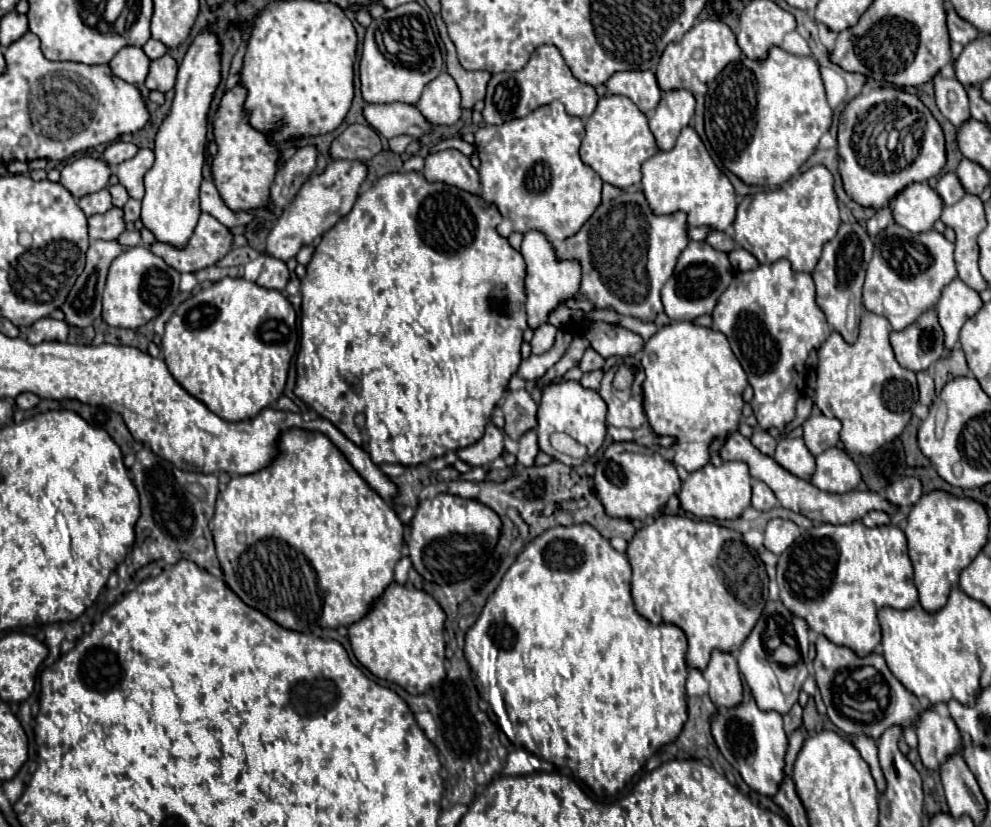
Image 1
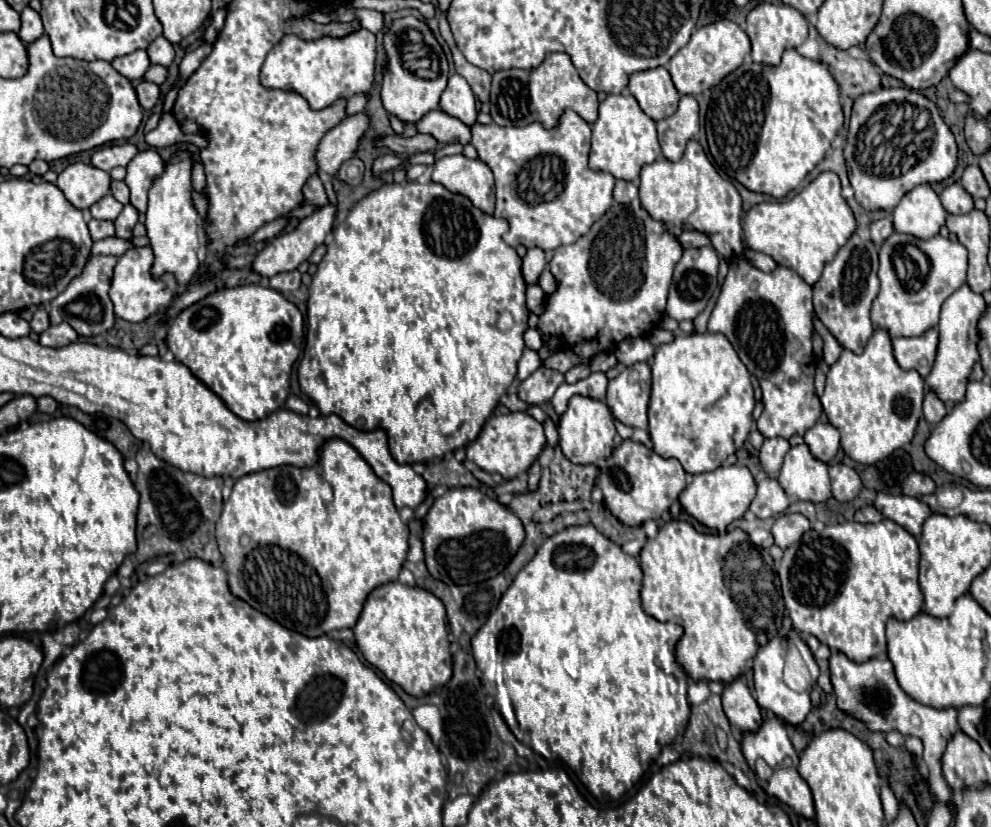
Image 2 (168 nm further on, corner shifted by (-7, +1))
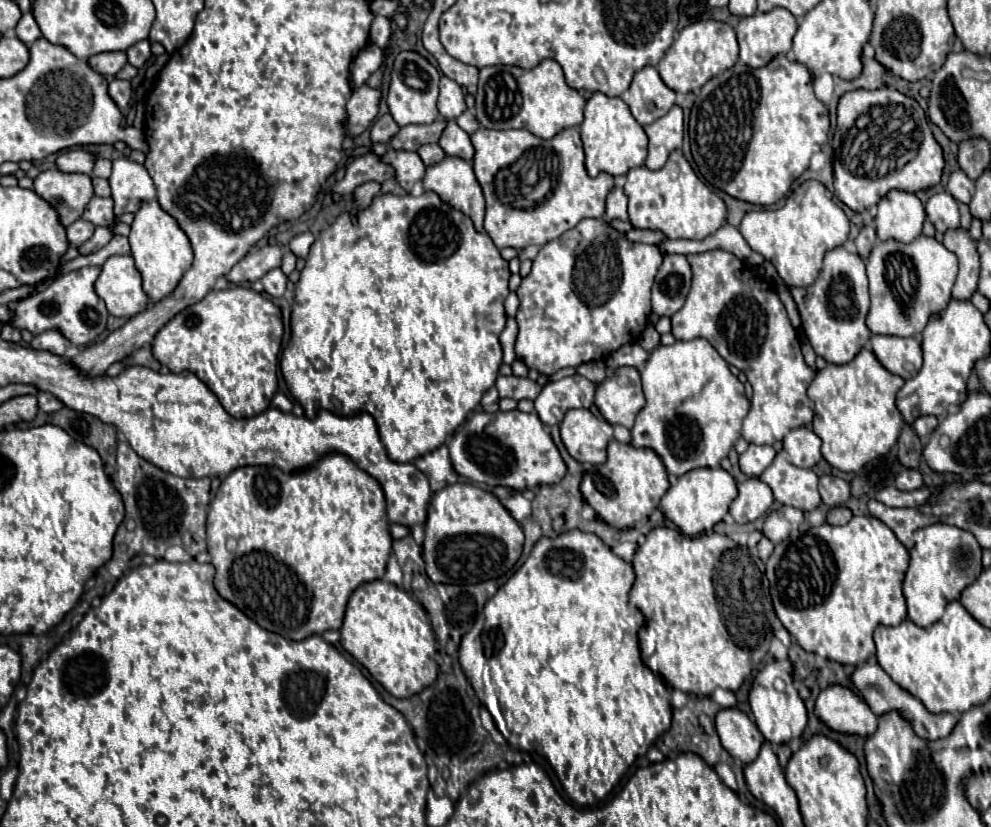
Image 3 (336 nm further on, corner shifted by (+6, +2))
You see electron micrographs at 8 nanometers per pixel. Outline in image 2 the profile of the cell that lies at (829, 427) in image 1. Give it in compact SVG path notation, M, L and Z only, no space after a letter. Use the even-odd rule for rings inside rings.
M818 422L814 424L806 434L804 434L804 442L808 444L812 456L820 462L830 462L838 448L840 448L840 434L838 430L830 424L830 422Z

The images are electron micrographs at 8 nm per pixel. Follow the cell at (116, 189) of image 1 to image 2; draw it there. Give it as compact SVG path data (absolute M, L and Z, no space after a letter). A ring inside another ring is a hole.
M112 182L110 184L110 194L122 202L122 204L128 204L128 186L124 182Z

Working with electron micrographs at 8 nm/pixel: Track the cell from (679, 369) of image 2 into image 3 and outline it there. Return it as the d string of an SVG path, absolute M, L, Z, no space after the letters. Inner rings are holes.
M691 339L691 341L675 341L673 345L659 345L657 349L651 351L651 355L649 355L649 359L647 359L647 363L645 363L645 367L643 367L643 371L641 371L641 379L643 379L643 391L645 391L647 403L645 403L645 407L639 411L639 415L637 415L637 419L635 419L635 425L633 425L633 429L631 429L631 437L633 437L631 445L655 449L655 453L663 459L667 471L673 473L673 475L677 475L677 477L683 475L683 473L687 473L687 471L691 471L691 469L697 469L697 467L719 467L719 461L721 461L723 457L727 457L729 449L735 445L735 441L737 441L739 435L741 435L741 421L743 421L743 417L745 417L747 411L749 411L749 401L747 401L747 397L745 397L745 391L743 391L741 381L731 373L729 365L727 365L727 363L723 361L723 357L715 351L715 347L713 347L707 339Z

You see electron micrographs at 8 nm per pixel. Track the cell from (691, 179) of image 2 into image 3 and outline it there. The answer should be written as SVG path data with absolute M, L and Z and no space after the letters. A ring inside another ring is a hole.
M673 151L667 159L667 165L663 169L647 169L645 165L635 167L627 173L627 183L625 183L625 193L629 197L629 219L635 229L659 229L663 231L669 239L705 239L711 233L715 233L727 217L727 207L719 195L715 195L693 171L689 161L681 151Z

